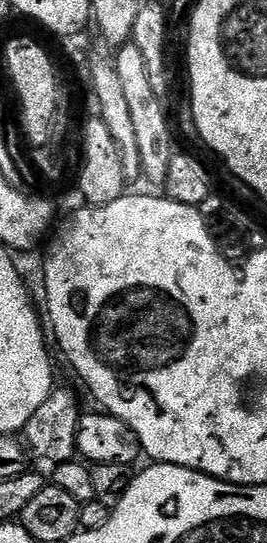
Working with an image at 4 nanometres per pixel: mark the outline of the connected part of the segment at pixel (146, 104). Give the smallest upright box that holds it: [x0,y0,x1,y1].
[114,43,173,185]

